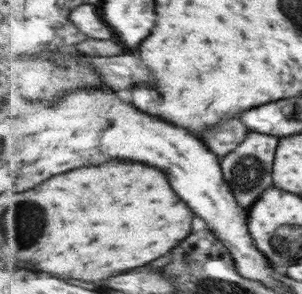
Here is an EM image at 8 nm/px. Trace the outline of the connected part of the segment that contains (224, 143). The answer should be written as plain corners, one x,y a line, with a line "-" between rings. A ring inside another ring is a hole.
234,118
234,120
222,122
222,126
218,126
218,130
208,130
204,140
214,150
214,154
224,158
244,142
247,134
248,128
240,120

